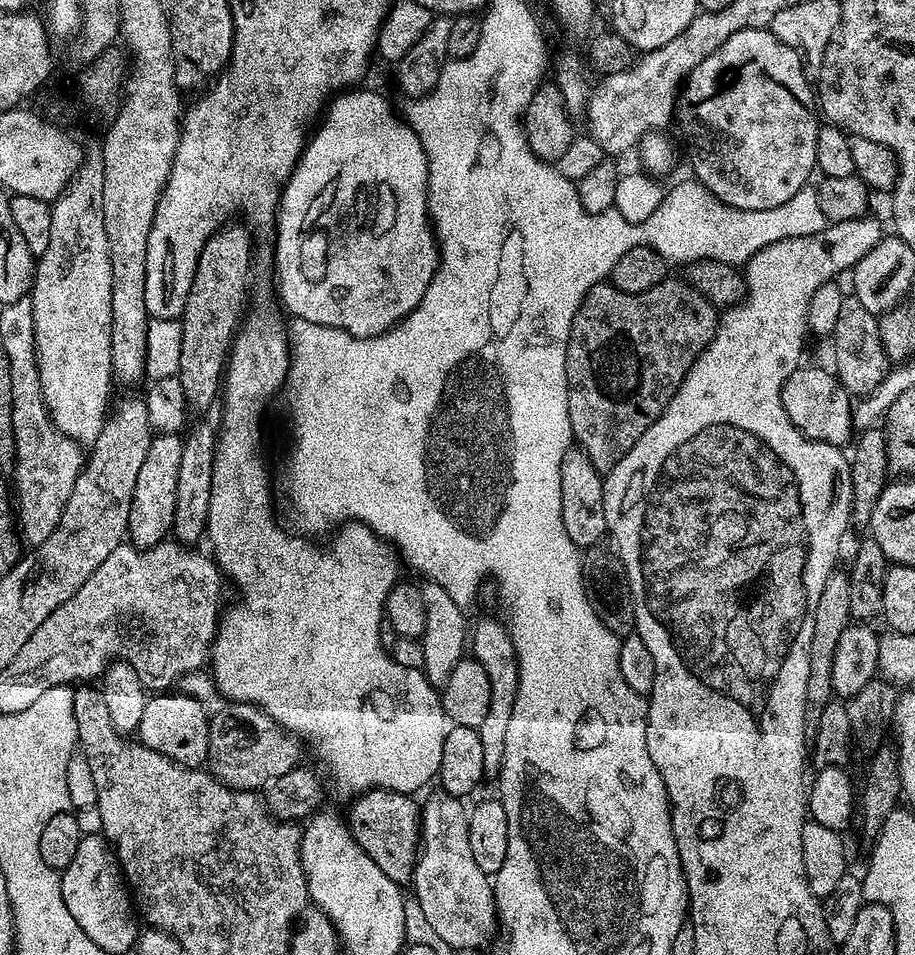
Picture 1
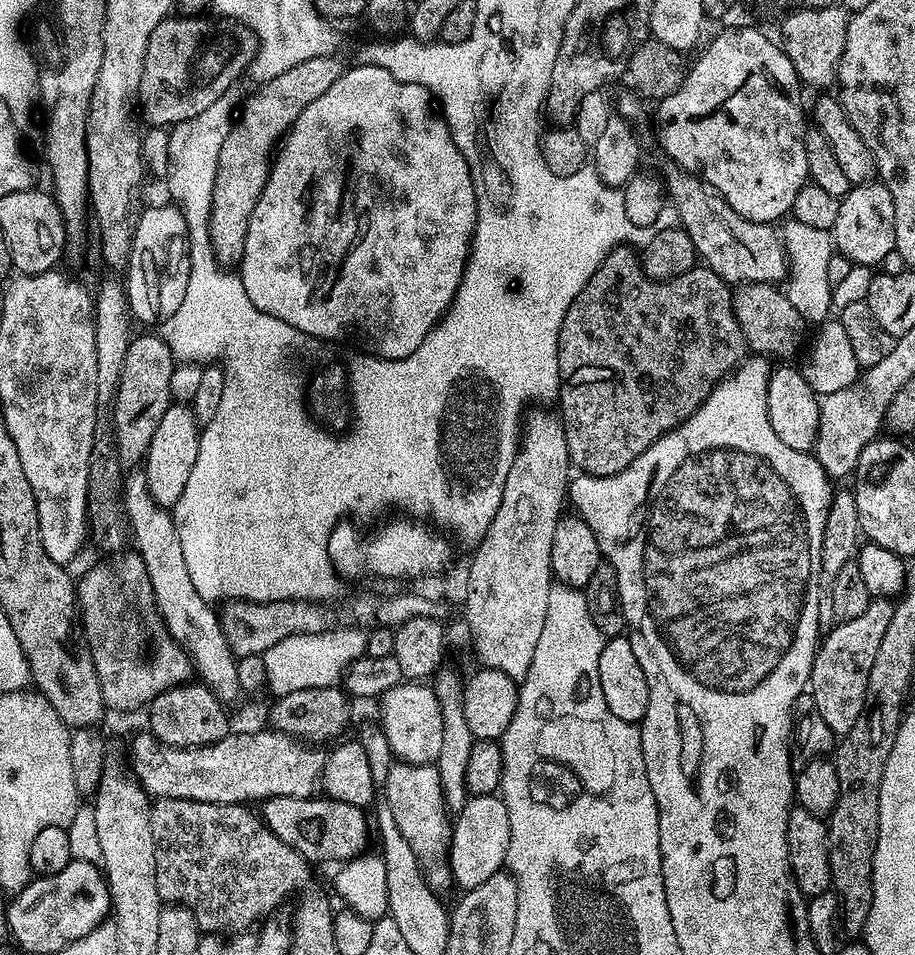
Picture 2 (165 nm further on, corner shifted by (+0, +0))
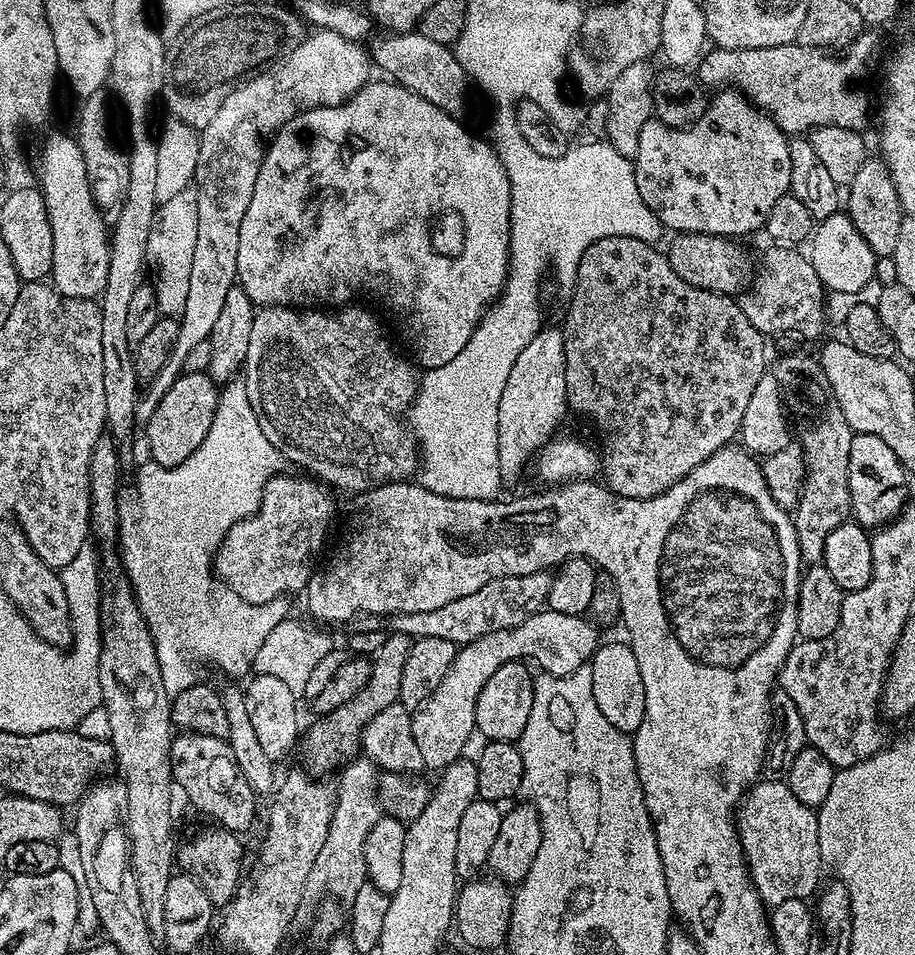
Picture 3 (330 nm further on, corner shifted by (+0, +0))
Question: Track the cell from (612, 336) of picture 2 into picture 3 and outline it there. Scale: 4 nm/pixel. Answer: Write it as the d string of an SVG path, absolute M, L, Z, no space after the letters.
M621 234L596 240L585 248L582 262L578 262L576 283L570 289L572 301L568 304L568 313L564 316L564 324L562 323L566 350L568 407L573 413L589 416L596 423L597 430L604 435L604 452L602 448L598 464L602 469L602 476L604 472L602 480L608 491L613 492L615 496L635 500L657 496L675 480L686 475L695 464L702 463L713 452L737 439L742 414L746 414L750 394L754 394L754 386L758 386L758 382L765 376L766 365L769 363L768 356L764 353L766 337L750 323L750 318L746 318L739 303L731 296L722 295L721 292L702 290L698 286L690 286L690 282L682 282L682 278L674 274L667 255L661 249L659 252L655 246L655 243L639 240L634 235Z

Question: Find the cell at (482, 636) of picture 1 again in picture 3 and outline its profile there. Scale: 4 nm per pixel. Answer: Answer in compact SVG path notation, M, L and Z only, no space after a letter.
M541 327L538 334L534 334L534 338L530 338L530 342L526 342L522 354L518 354L518 358L514 361L514 367L510 370L510 374L506 377L506 387L502 389L502 399L498 401L498 470L500 471L500 479L505 485L512 484L524 472L524 467L533 463L534 457L543 449L549 440L557 435L560 423L564 420L564 415L569 415L568 395L566 394L566 350L564 349L564 333L559 327L548 328Z

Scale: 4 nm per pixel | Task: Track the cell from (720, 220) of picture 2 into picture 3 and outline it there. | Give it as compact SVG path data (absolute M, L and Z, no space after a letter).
M794 246L768 247L772 248L764 252L764 269L755 273L750 290L739 297L740 309L765 337L780 336L783 332L792 332L804 338L818 337L826 329L826 289L812 261Z

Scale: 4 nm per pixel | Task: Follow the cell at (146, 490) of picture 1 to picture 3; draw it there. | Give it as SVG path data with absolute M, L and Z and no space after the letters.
M184 372L162 394L162 402L150 414L146 422L148 428L144 436L148 439L148 452L151 463L162 466L163 468L177 468L198 446L202 446L202 438L210 430L210 422L214 422L214 414L218 410L218 398L220 397L220 388L208 376L207 372Z

